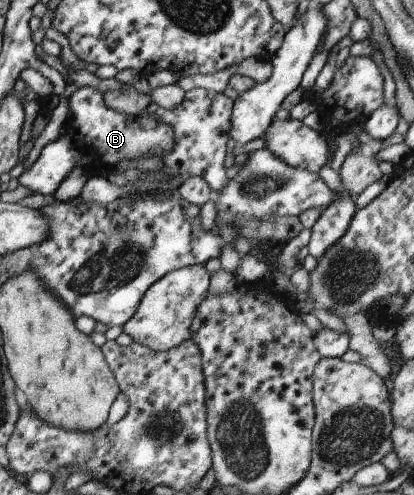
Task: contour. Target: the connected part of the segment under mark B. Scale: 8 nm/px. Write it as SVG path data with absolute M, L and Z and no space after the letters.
M80 87L71 93L68 98L68 114L59 136L42 147L36 161L27 171L21 172L17 181L19 186L27 187L31 194L52 195L55 193L59 183L69 175L74 167L85 169L88 177L105 176L121 160L131 160L137 157L145 158L152 155L167 155L167 151L171 151L173 145L175 145L175 133L173 133L171 127L165 125L165 123L159 123L145 109L137 114L130 115L113 111L113 109L105 107L100 91L92 87Z

